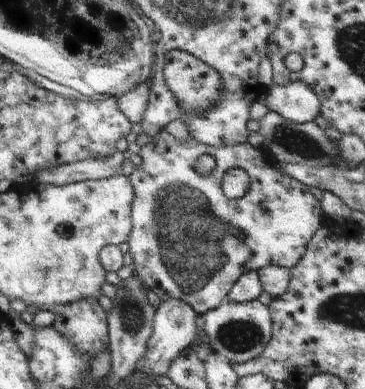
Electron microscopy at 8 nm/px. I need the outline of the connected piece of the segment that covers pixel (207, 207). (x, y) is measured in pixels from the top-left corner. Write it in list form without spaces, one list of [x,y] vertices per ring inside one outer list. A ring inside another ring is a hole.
[[[165,131],[165,137],[157,137],[143,147],[141,159],[143,167],[129,169],[129,177],[137,193],[131,211],[135,229],[129,241],[129,253],[135,261],[133,273],[143,281],[147,291],[153,291],[159,297],[159,301],[183,299],[191,303],[197,313],[205,315],[231,297],[235,283],[239,283],[247,271],[265,271],[267,267],[293,271],[295,265],[303,263],[303,255],[307,255],[315,235],[321,231],[325,219],[321,199],[317,199],[307,185],[277,173],[273,167],[277,163],[265,159],[265,155],[249,143],[217,149],[201,145],[195,139],[179,143]],[[201,155],[211,155],[217,161],[217,169],[209,177],[199,175],[195,169]],[[229,169],[245,169],[251,177],[253,185],[243,199],[227,199],[223,191],[223,177]]]

